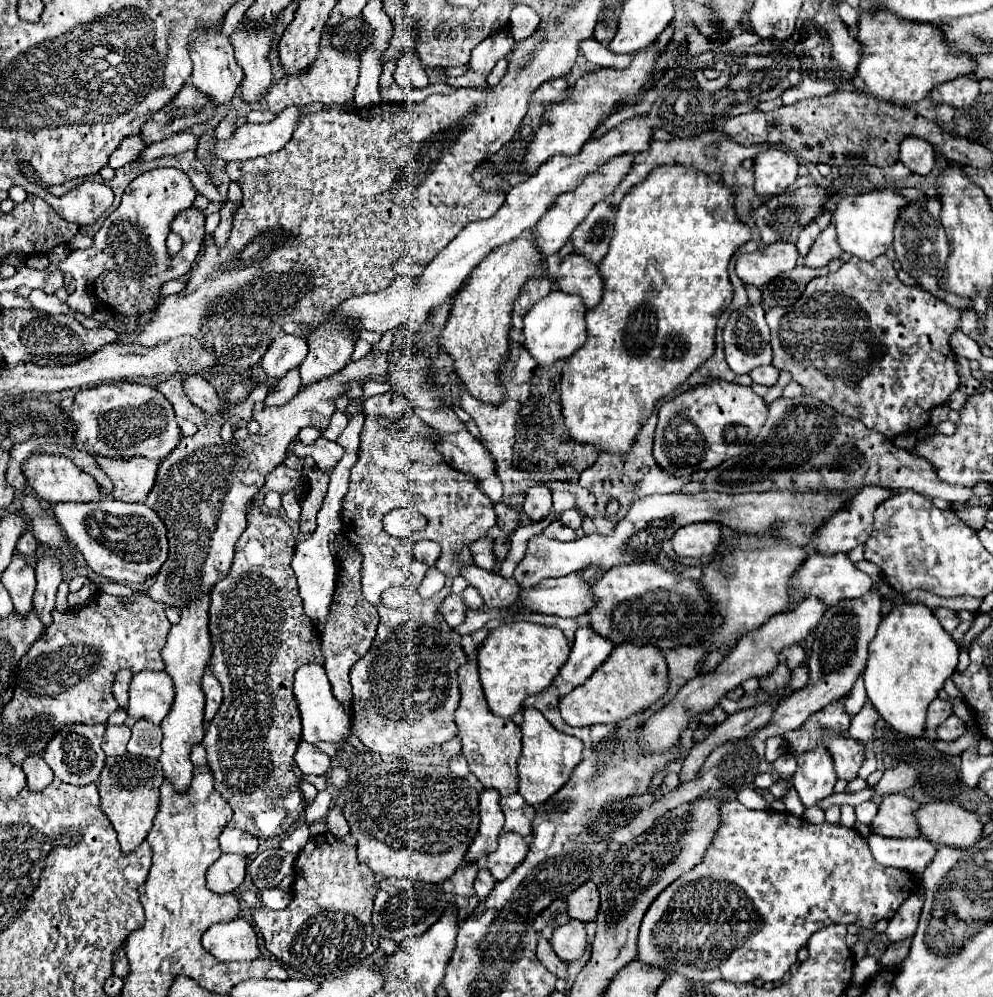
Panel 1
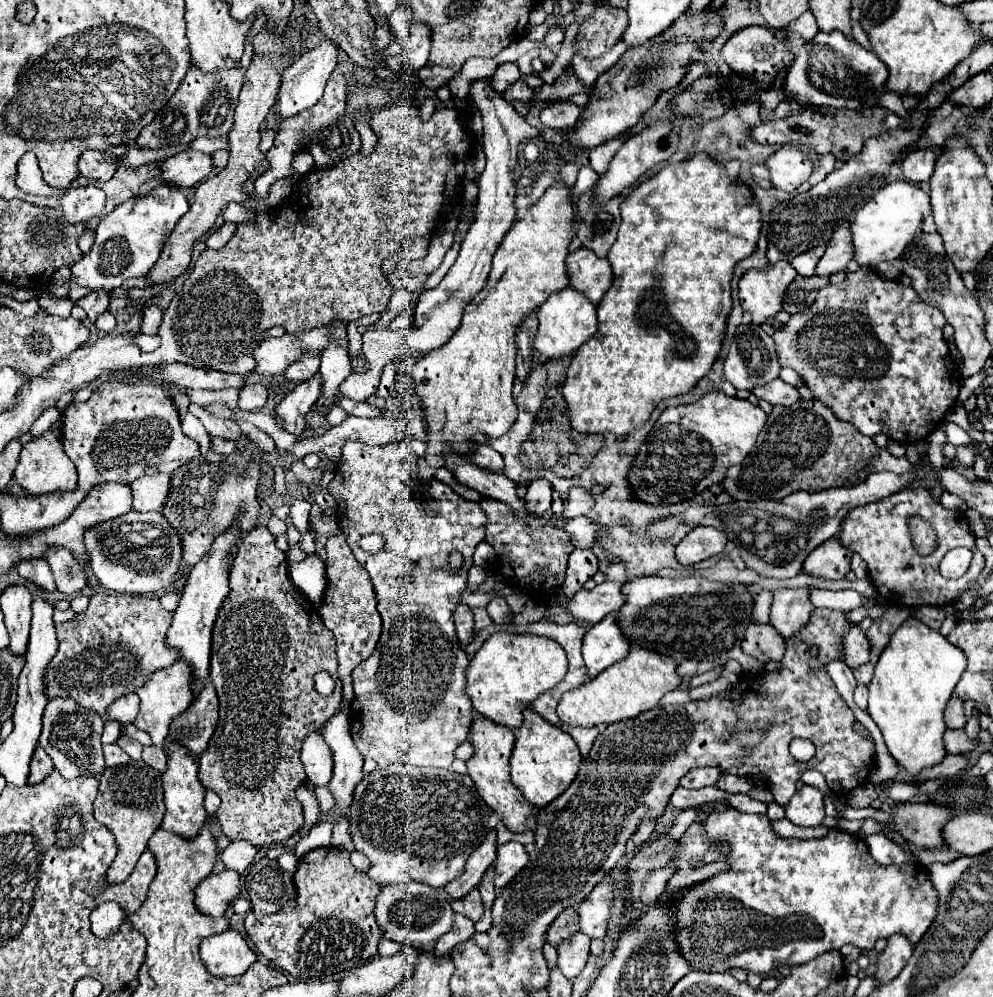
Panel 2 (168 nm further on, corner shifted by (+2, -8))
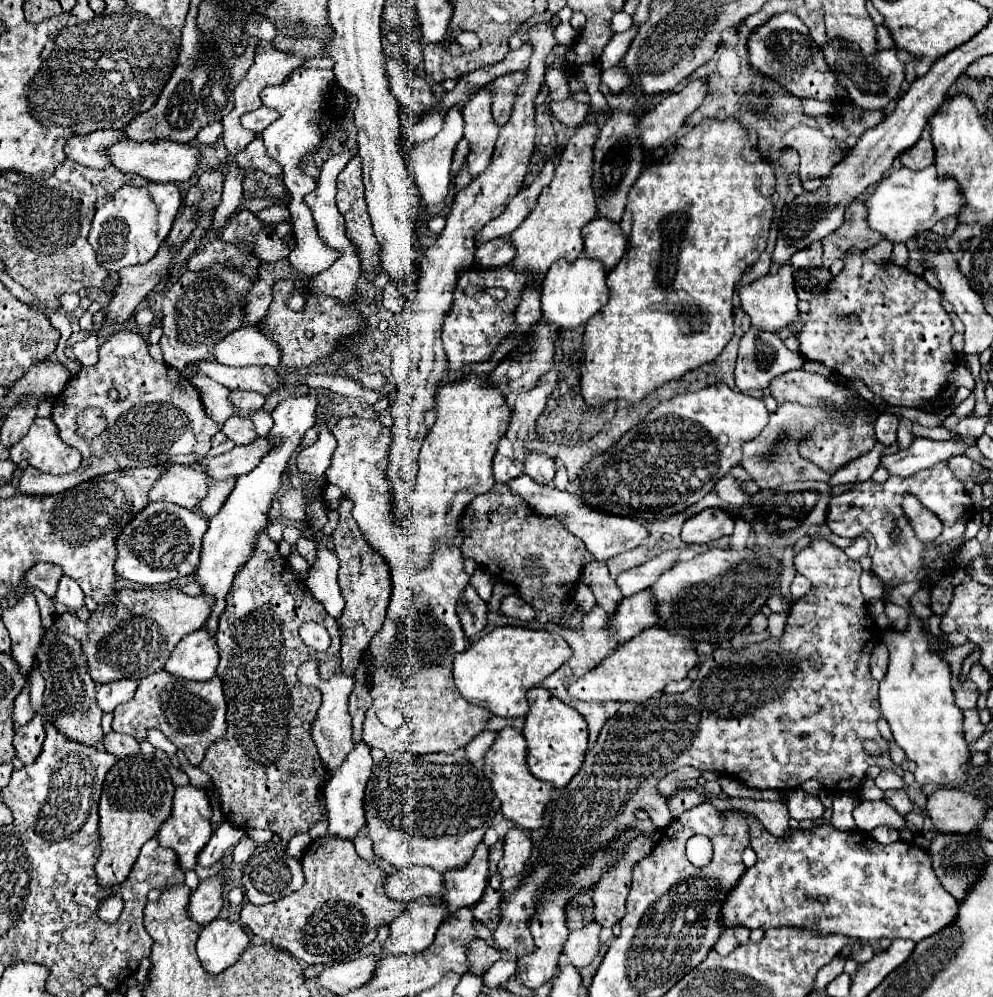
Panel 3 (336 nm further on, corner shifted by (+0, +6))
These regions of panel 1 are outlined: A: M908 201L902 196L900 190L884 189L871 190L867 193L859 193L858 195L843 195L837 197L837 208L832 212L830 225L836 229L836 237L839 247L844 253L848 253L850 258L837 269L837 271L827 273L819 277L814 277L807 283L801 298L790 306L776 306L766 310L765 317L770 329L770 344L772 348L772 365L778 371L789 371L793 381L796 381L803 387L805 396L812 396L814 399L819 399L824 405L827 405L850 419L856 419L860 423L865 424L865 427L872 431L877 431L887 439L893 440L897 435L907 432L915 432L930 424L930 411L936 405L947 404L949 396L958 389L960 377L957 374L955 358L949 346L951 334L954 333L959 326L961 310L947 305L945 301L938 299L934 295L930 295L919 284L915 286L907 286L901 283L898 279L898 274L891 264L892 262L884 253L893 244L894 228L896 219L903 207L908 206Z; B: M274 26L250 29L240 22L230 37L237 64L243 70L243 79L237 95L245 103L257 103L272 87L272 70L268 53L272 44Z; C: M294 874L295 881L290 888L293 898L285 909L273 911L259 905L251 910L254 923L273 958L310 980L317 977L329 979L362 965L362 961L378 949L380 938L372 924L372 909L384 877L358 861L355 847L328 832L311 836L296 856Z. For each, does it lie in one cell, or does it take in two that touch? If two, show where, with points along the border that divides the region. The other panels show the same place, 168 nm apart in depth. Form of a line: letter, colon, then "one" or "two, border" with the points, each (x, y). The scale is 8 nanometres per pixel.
A: two, border (883, 254), (868, 261), (854, 255), (850, 256)
B: one
C: one

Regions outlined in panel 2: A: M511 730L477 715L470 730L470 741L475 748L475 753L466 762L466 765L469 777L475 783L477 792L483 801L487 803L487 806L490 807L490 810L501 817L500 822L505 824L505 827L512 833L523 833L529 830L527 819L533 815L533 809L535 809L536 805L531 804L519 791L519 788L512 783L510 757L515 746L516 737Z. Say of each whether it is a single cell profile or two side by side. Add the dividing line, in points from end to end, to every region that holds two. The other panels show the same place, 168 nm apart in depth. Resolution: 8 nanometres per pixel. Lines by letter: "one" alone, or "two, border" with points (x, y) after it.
A: one

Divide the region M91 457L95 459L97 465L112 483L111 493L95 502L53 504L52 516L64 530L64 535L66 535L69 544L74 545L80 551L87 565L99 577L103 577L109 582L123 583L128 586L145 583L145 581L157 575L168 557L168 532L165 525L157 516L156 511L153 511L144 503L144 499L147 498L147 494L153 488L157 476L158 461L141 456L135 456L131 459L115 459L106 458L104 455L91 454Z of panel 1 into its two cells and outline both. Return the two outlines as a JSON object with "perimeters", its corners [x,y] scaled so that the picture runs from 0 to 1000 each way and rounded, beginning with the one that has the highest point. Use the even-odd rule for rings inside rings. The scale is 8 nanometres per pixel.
{"perimeters":[[[[92,455],[114,486],[109,499],[125,505],[145,504],[158,477],[159,462],[136,457],[132,460],[107,459]]],[[[105,497],[96,504],[53,506],[51,513],[69,546],[81,553],[92,572],[110,584],[129,588],[146,585],[158,577],[169,559],[166,527],[145,504],[125,505]]]]}

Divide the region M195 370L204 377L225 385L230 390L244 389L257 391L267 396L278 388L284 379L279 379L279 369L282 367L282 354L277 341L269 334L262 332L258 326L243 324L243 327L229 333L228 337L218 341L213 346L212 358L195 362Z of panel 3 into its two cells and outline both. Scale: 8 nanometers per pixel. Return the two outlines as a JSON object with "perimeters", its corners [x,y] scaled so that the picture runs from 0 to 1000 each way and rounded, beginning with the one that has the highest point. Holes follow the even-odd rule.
{"perimeters":[[[[245,325],[215,347],[213,359],[235,368],[284,368],[284,355],[279,342],[260,327]]],[[[216,359],[198,362],[196,365],[198,374],[205,378],[211,378],[232,391],[259,392],[269,397],[286,383],[286,380],[281,380],[281,376],[279,376],[281,372],[278,369],[268,367],[235,368],[221,364]]]]}

